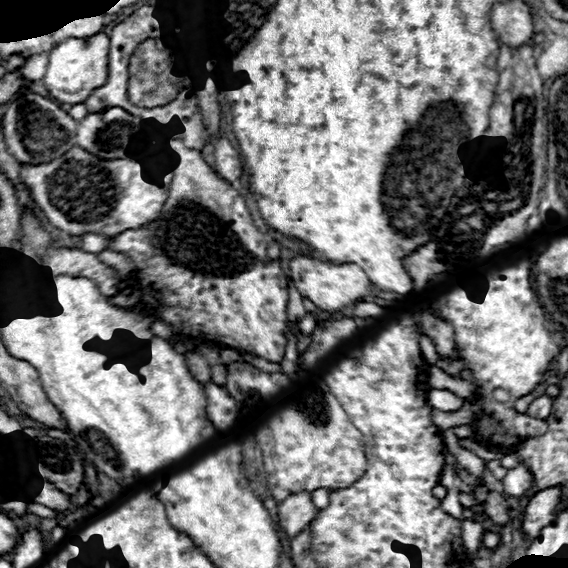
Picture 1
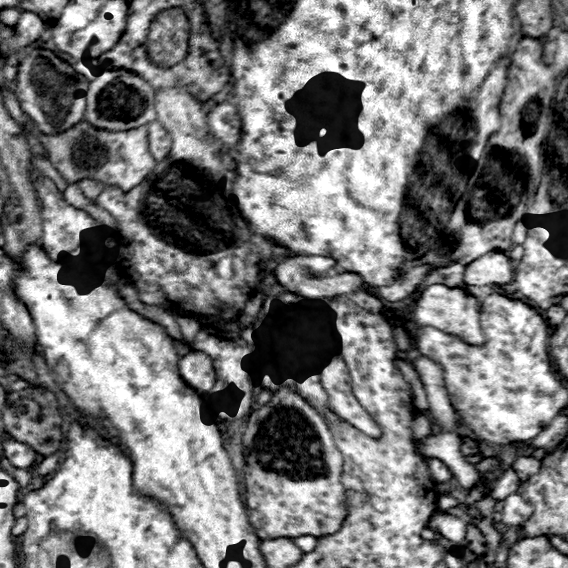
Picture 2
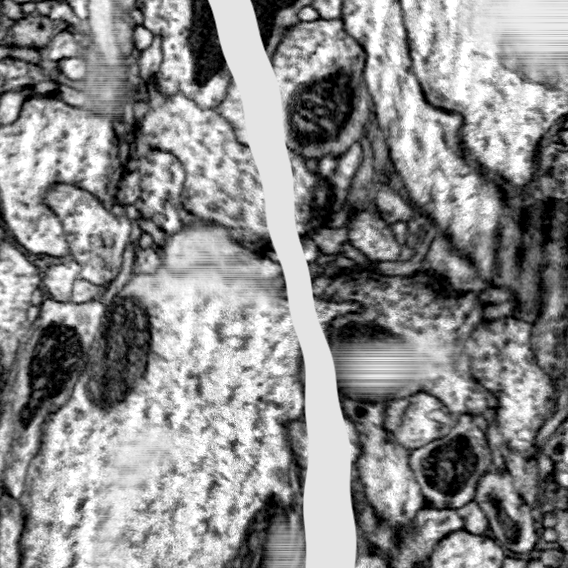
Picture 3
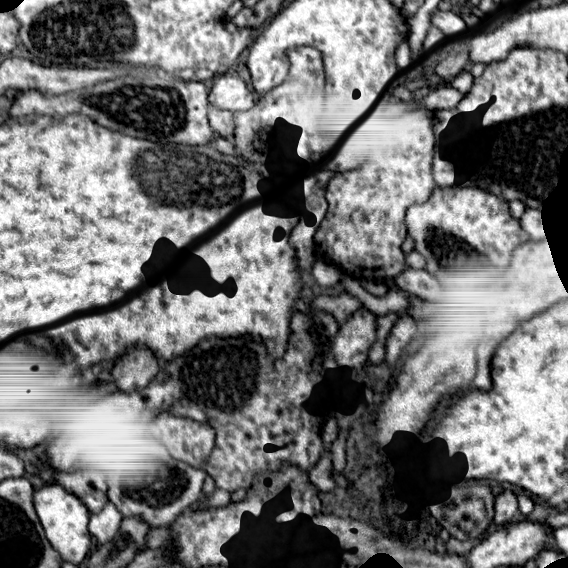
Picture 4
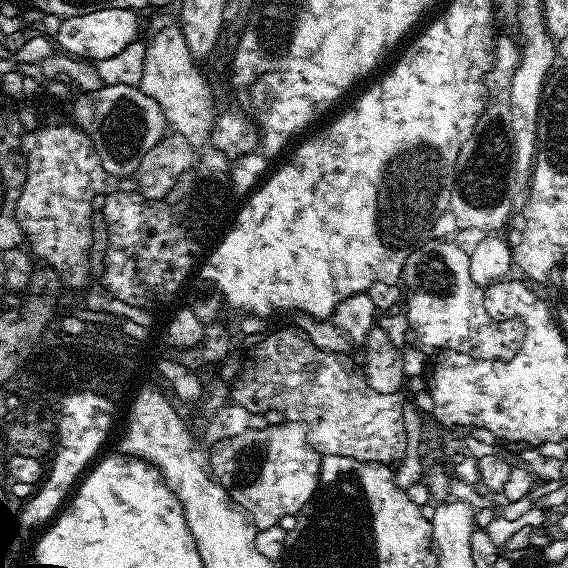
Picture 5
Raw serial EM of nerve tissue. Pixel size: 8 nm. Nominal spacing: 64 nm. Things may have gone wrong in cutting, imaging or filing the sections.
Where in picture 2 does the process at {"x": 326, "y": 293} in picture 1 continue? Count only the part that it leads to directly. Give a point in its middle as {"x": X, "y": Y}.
{"x": 294, "y": 277}

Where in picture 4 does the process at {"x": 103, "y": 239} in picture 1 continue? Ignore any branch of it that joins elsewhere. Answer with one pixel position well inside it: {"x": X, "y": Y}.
{"x": 145, "y": 480}

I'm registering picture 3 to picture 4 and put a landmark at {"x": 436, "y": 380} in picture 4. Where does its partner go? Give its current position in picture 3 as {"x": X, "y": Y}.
{"x": 438, "y": 168}

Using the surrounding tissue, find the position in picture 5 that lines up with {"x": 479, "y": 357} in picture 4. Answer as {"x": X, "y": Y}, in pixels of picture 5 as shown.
{"x": 148, "y": 449}

